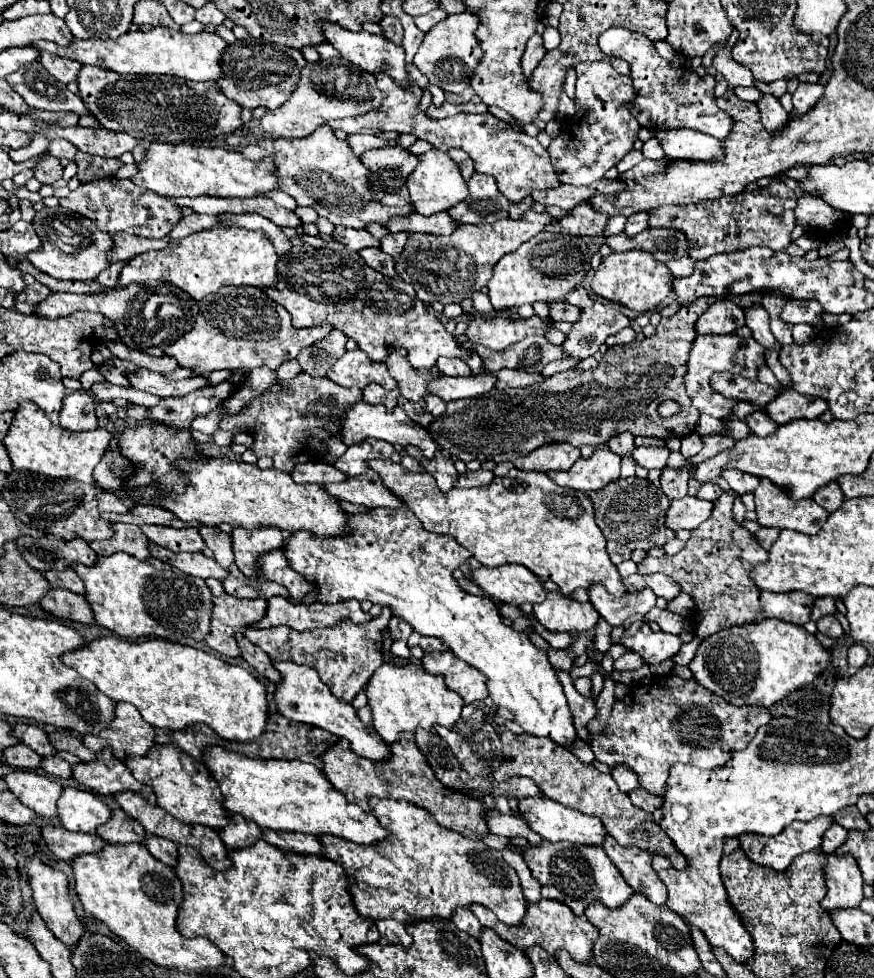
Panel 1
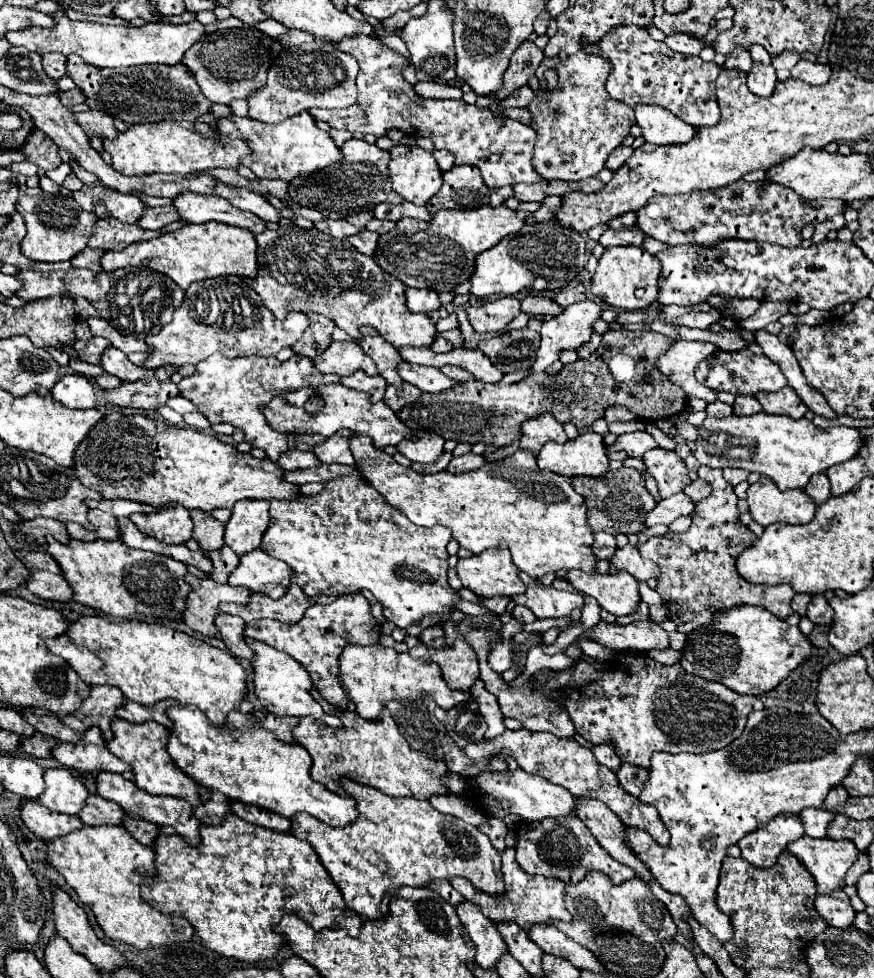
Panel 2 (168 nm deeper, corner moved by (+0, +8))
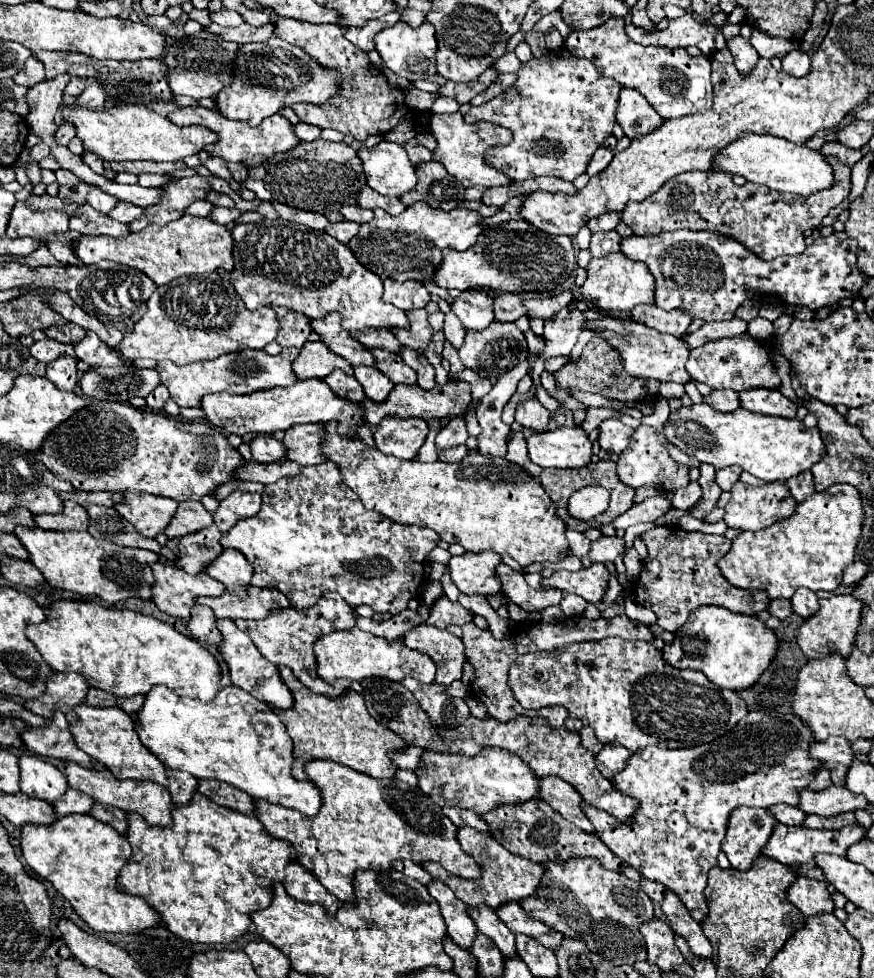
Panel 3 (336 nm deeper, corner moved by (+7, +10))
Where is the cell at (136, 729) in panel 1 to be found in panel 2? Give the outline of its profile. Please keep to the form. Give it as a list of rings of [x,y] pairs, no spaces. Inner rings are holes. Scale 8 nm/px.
[[[92,685],[92,695],[88,695],[88,699],[84,699],[84,707],[80,707],[80,711],[76,711],[76,715],[86,719],[88,723],[96,725],[102,731],[102,737],[106,741],[110,741],[112,739],[110,719],[114,717],[116,709],[122,707],[124,699],[126,697],[116,687]]]

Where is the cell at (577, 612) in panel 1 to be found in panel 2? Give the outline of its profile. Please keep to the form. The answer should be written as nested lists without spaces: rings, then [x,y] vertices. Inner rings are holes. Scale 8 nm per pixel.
[[[520,573],[520,579],[526,585],[526,591],[522,595],[514,595],[512,599],[518,605],[532,609],[538,619],[564,617],[584,605],[582,595],[576,591],[568,593],[568,591],[558,591],[554,587],[544,587],[540,581],[530,579],[526,573]]]

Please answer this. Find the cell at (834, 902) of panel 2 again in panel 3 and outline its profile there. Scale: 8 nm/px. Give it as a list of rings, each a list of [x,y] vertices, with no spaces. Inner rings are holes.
[[[805,875],[797,877],[797,881],[789,887],[787,897],[807,917],[835,911],[835,903],[833,903],[831,893],[827,891],[827,883],[809,879]]]

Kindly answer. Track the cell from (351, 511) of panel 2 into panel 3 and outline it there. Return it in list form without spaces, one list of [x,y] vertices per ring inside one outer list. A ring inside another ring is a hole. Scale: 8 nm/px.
[[[333,461],[305,467],[293,481],[277,481],[263,491],[261,511],[241,525],[235,525],[223,535],[223,545],[239,549],[255,569],[251,585],[281,589],[293,607],[313,605],[321,593],[337,591],[353,607],[369,605],[375,613],[397,615],[407,609],[407,603],[419,597],[421,583],[427,579],[427,553],[437,547],[441,537],[427,527],[409,527],[367,511],[353,489],[343,481],[339,467]]]

